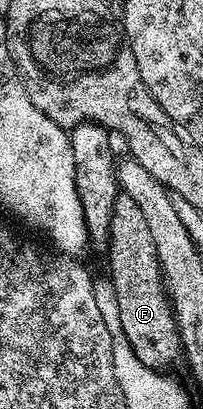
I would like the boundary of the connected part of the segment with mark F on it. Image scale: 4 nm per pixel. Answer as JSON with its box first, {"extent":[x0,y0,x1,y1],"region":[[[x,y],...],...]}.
{"extent":[104,193,183,371],"region":[[[119,193],[112,204],[110,239],[106,242],[104,253],[110,261],[108,281],[116,292],[122,337],[128,340],[132,352],[136,352],[136,360],[140,360],[140,364],[153,370],[169,371],[169,366],[176,365],[183,357],[178,322],[162,281],[152,231],[148,229],[140,204],[124,193]]]}

